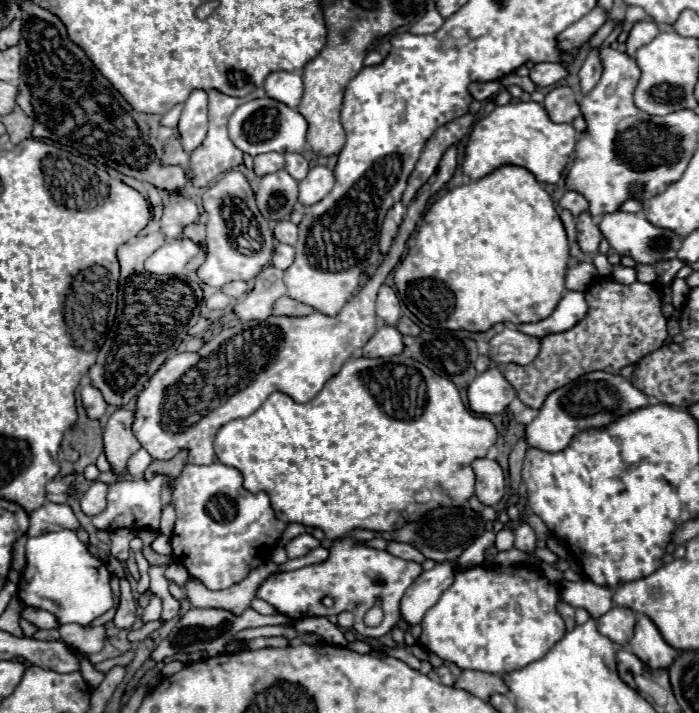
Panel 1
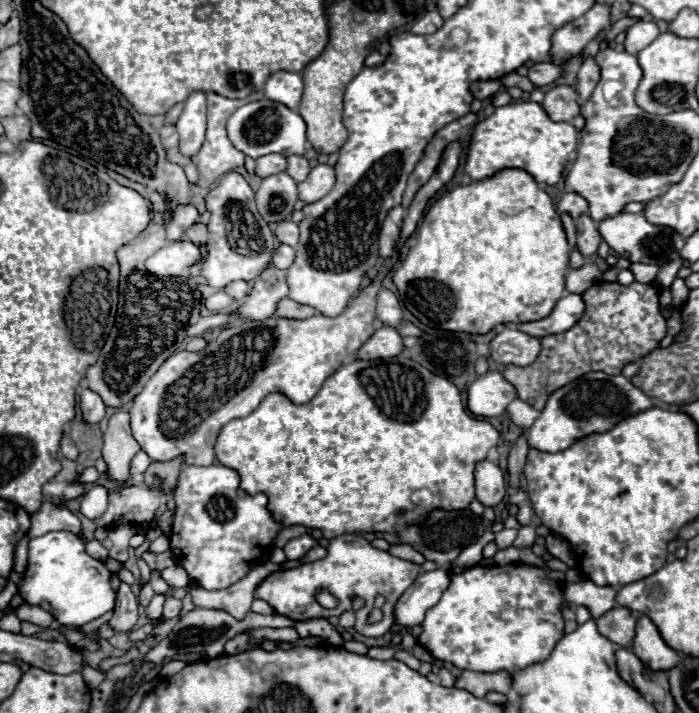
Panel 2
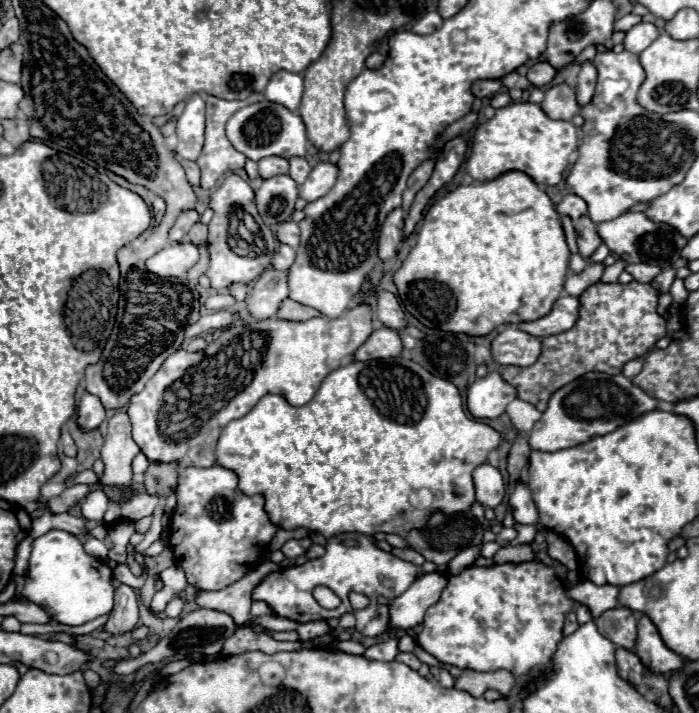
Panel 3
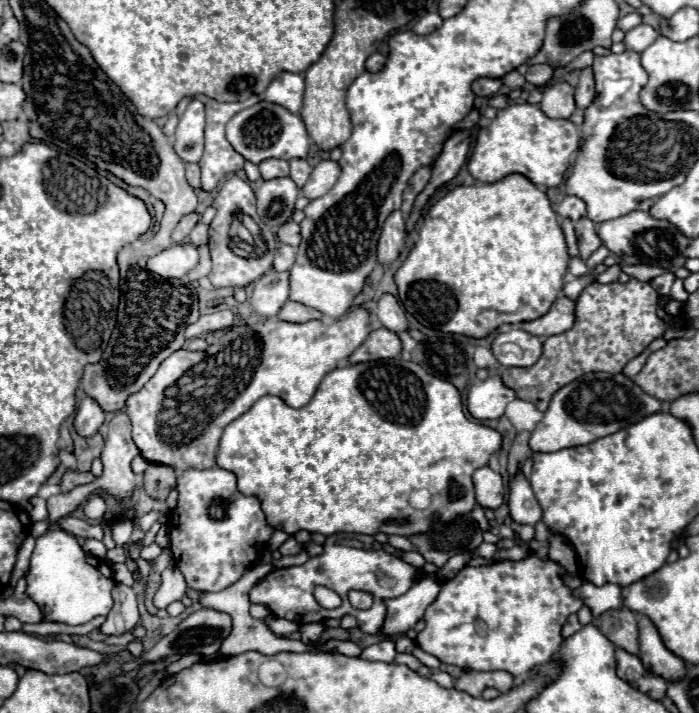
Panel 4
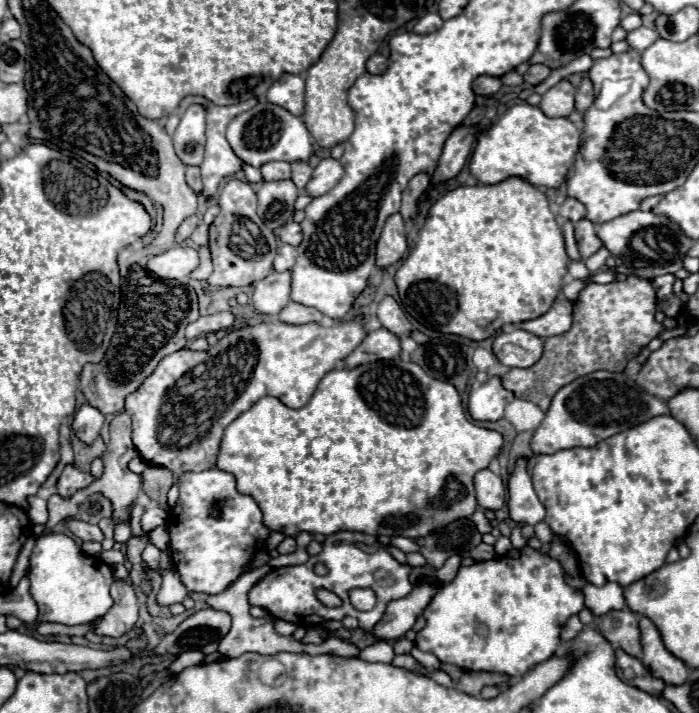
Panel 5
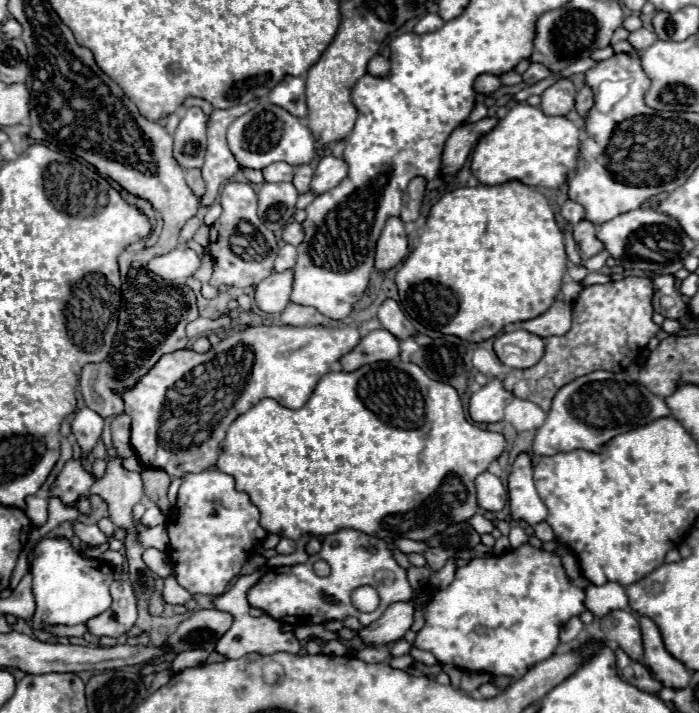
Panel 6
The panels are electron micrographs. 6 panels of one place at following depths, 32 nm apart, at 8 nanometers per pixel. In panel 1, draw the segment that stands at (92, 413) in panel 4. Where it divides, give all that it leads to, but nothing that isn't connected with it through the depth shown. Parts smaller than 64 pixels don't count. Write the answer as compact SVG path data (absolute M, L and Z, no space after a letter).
M84 384L80 396L82 396L82 406L86 410L86 416L90 420L100 420L102 414L106 412L106 402L100 396L100 392L96 388L92 388L90 384Z

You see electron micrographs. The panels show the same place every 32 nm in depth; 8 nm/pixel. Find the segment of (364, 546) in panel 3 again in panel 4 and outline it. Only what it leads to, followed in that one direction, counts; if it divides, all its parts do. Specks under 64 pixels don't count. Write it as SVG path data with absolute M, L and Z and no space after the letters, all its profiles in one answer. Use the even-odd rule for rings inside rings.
M332 534L324 542L324 552L320 556L308 558L302 566L290 566L290 568L278 568L272 570L264 580L260 580L252 592L250 602L266 606L274 616L292 620L296 624L312 624L312 622L326 622L328 618L342 618L346 614L352 614L358 620L358 628L366 634L376 634L384 622L386 616L386 604L384 600L398 598L406 594L412 586L412 578L416 568L406 564L404 560L390 556L382 550L380 544L374 544L372 538L358 536L354 540L354 534ZM326 586L334 590L342 598L342 606L334 610L322 608L314 598L314 588ZM350 590L366 590L374 594L374 604L370 610L354 610L348 602Z

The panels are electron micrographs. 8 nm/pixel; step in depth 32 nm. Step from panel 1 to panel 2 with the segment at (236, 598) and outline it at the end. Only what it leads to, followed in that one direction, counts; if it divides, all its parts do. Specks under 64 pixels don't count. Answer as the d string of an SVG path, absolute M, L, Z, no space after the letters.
M268 560L268 562L256 564L248 572L248 576L244 576L244 580L238 580L236 584L232 584L224 590L210 592L210 590L204 590L200 586L194 586L192 588L192 600L200 608L224 610L224 612L232 614L236 620L244 620L248 614L248 604L252 604L252 600L254 600L256 586L276 570L280 570L280 566Z

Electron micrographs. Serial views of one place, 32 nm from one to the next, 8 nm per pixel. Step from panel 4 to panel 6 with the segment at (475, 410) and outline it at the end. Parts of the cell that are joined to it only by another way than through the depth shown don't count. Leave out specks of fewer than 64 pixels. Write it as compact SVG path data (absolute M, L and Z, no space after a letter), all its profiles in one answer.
M498 378L490 380L486 386L478 388L470 398L470 418L474 422L500 422L504 418L504 408L510 400L508 390Z

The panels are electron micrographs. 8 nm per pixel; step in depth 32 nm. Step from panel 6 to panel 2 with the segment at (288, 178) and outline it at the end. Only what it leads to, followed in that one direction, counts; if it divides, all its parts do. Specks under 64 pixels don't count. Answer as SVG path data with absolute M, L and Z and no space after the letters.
M262 156L260 160L256 160L256 174L260 178L268 178L272 174L284 172L288 166L284 156Z

